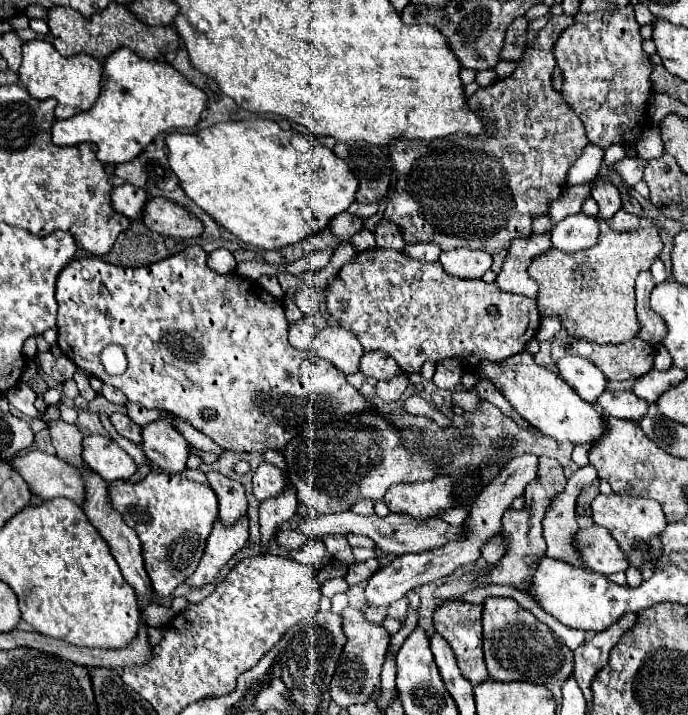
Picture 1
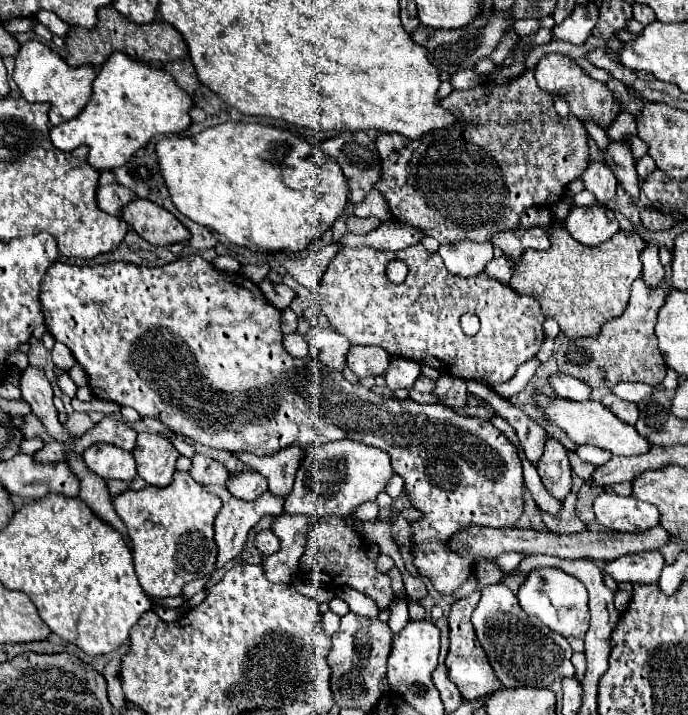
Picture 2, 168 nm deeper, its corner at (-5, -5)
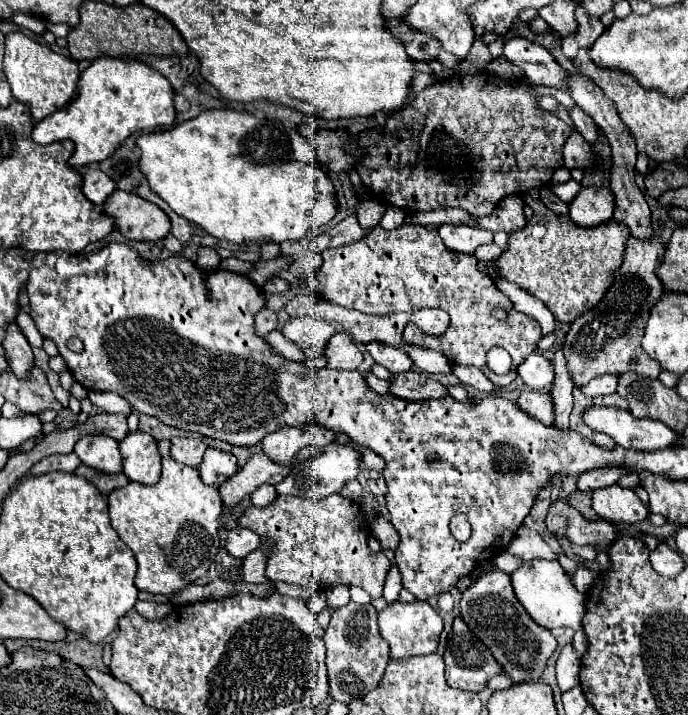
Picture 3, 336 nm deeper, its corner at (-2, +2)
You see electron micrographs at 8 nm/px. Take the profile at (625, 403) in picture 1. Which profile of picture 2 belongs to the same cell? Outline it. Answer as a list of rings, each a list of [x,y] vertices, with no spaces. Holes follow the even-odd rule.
[[[608,393],[608,395],[604,395],[602,405],[608,407],[618,419],[622,419],[622,421],[628,423],[628,425],[634,425],[634,423],[638,421],[638,407],[636,407],[636,403],[622,401],[622,399],[618,399],[616,395]]]

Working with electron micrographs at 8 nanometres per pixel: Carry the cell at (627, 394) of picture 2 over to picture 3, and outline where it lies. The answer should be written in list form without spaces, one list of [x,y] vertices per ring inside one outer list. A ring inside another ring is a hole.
[[[603,374],[603,376],[597,376],[597,378],[593,378],[587,386],[583,386],[581,388],[581,392],[585,394],[585,396],[605,396],[605,394],[613,394],[613,392],[617,392],[617,386],[619,386],[619,376],[615,376],[615,374]]]

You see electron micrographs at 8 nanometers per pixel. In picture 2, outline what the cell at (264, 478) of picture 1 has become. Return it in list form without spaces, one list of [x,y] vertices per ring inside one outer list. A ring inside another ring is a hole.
[[[238,471],[230,473],[226,479],[226,489],[238,499],[258,499],[264,491],[268,491],[266,477],[258,475],[256,471]]]

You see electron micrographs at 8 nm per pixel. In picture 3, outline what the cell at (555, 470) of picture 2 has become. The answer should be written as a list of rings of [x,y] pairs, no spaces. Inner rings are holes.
[[[557,350],[553,364],[555,364],[555,372],[559,372],[559,380],[555,380],[557,384],[555,384],[555,388],[551,388],[553,410],[555,410],[553,426],[559,428],[559,430],[569,430],[567,424],[569,424],[571,408],[573,408],[573,398],[571,398],[573,384],[571,384],[571,378],[567,376],[567,366],[565,366],[561,350]]]

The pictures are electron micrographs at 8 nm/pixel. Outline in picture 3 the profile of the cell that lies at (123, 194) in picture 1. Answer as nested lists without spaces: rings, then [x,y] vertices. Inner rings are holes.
[[[91,168],[83,174],[83,194],[95,204],[103,206],[105,200],[115,192],[115,182],[107,178],[99,168]]]

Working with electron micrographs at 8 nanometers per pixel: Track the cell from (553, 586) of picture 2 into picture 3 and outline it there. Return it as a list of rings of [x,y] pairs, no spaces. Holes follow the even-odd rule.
[[[557,560],[523,562],[523,566],[511,574],[511,582],[513,582],[513,590],[517,594],[517,600],[523,604],[527,614],[539,622],[539,626],[543,626],[547,630],[561,628],[561,626],[569,626],[573,630],[583,628],[585,596],[575,590],[569,574],[561,568],[561,564]]]

